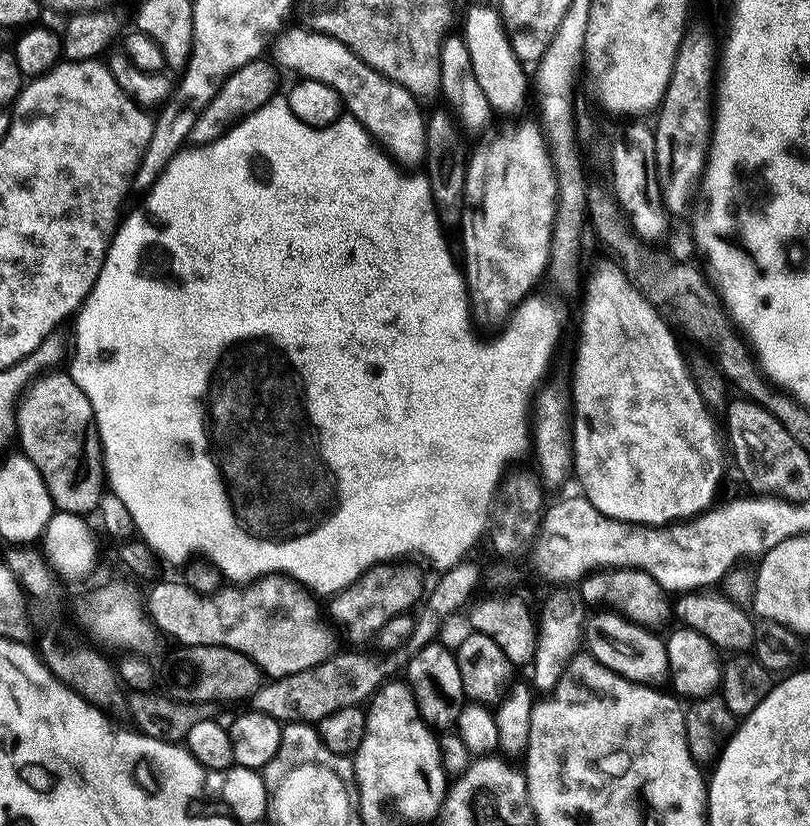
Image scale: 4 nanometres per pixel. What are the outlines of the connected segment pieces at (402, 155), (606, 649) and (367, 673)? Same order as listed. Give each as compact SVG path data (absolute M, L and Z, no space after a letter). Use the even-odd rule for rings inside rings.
M304 26L299 27L285 27L275 37L276 45L273 48L271 45L270 48L270 56L271 52L273 56L271 59L283 71L285 68L288 72L297 72L297 77L332 85L333 90L340 95L347 115L353 116L364 125L372 139L392 157L393 161L423 161L428 154L428 143L424 133L426 116L420 113L421 105L416 97L393 80L387 80L381 72L376 72L366 62L362 62L334 37L311 31Z
M600 610L592 621L587 621L586 636L588 632L587 651L598 662L619 676L633 680L635 684L660 686L669 679L668 673L668 646L663 639L660 640L653 631L644 629L619 614L608 610Z
M344 652L341 656L340 653L334 654L329 660L323 660L318 666L298 674L269 679L264 687L253 694L250 704L255 711L270 714L281 722L315 725L322 718L334 714L334 710L363 705L385 680L378 661L360 652Z

